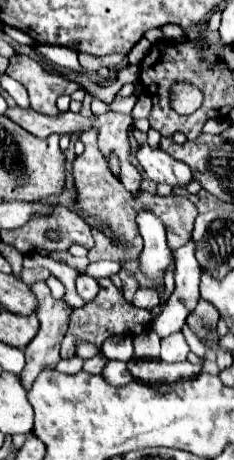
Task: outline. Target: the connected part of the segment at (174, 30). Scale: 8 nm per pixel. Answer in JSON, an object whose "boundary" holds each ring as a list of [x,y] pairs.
{"boundary":[[[166,25],[160,29],[162,31],[162,39],[164,41],[172,41],[172,43],[182,43],[186,41],[186,33],[178,27],[178,25]]]}

